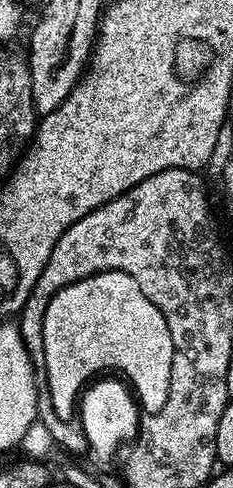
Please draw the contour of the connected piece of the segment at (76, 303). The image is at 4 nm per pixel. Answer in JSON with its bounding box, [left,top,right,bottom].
[40,271,173,423]

